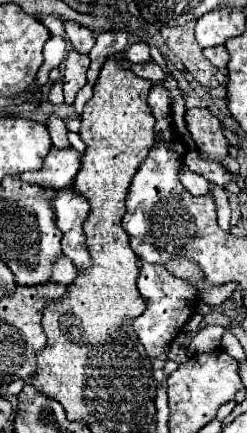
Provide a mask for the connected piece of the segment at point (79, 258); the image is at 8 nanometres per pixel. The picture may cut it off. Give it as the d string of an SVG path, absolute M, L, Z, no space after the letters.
M73 186L61 188L57 196L51 200L55 210L55 224L61 230L61 246L63 256L69 258L79 272L89 268L91 256L85 248L85 236L83 236L83 222L89 214L89 202L79 196Z

